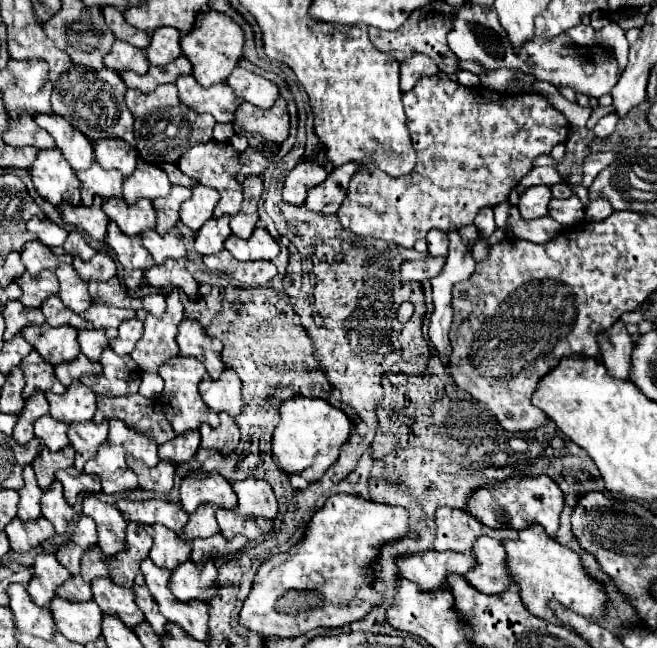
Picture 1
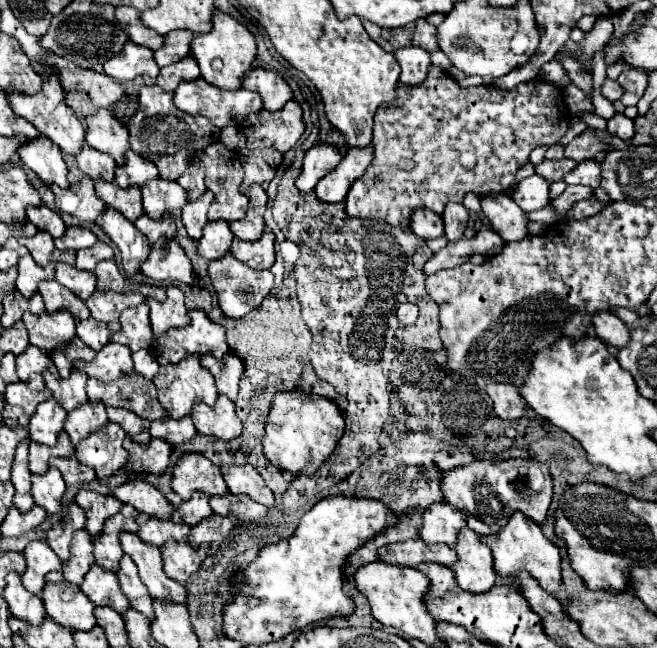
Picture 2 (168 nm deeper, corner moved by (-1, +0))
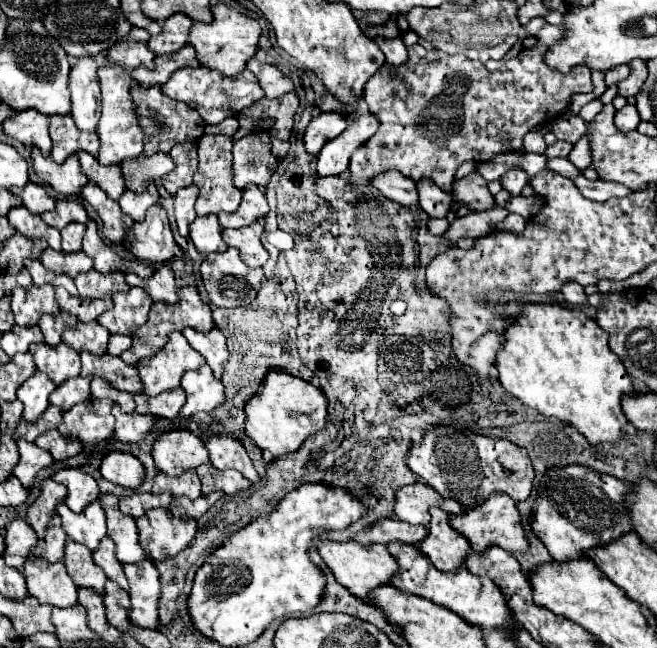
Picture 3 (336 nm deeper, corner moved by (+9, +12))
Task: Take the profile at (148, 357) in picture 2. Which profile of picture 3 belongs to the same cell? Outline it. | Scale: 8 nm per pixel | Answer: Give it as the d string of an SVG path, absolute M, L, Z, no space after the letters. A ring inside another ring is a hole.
M112 334L112 338L110 338L110 354L120 356L122 352L126 352L126 350L130 350L130 348L132 348L132 338Z

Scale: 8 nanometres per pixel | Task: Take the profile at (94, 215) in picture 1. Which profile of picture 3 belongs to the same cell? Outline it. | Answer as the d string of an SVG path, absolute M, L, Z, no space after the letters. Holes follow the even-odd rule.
M32 148L32 160L34 160L34 170L38 178L62 196L80 194L88 182L88 178L80 170L76 156L66 158L64 164L56 164L52 158L42 156L38 148Z

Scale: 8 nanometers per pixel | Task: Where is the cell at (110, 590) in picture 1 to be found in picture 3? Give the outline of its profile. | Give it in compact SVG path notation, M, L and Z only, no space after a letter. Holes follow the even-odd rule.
M66 544L66 560L64 560L70 578L76 582L76 586L88 586L94 588L100 596L104 594L104 584L106 584L106 574L102 568L98 568L92 560L90 548L82 544Z

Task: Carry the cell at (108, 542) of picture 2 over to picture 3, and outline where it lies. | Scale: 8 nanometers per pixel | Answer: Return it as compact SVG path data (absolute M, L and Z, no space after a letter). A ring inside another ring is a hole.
M98 500L94 504L88 504L86 512L80 514L74 514L66 504L60 504L58 514L70 540L88 546L90 550L96 550L100 546L102 536L106 536L106 516Z

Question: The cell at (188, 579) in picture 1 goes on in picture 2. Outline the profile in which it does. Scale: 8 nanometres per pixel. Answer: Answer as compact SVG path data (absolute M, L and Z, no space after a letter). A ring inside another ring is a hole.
M168 540L162 548L162 560L164 560L164 572L180 582L186 584L188 576L200 570L200 564L210 554L210 544L200 544L200 548L192 548L188 542L174 542Z

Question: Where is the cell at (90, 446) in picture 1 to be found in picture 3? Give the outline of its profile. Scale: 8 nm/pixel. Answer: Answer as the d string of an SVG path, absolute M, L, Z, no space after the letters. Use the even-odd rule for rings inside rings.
M76 376L74 380L66 380L50 394L50 404L58 406L62 412L70 410L72 406L90 398L90 378Z

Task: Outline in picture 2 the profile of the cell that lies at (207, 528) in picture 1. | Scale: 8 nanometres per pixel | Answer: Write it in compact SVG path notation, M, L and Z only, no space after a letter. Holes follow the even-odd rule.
M194 492L190 500L184 500L180 506L176 506L176 512L172 514L172 520L188 524L188 526L196 526L202 518L212 514L212 508L210 508L208 500L210 498L204 492Z

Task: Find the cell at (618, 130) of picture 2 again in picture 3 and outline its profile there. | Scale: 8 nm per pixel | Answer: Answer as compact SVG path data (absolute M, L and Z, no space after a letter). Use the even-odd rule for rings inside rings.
M626 104L622 110L618 110L614 114L614 126L620 132L632 132L638 122L640 122L640 116L638 116L638 110L634 104Z

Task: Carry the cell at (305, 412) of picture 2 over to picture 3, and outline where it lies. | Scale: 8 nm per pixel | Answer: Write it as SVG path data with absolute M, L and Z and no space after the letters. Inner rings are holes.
M272 370L264 376L260 390L246 404L246 434L256 442L256 446L264 452L272 452L274 456L284 456L296 452L306 436L312 436L322 430L328 422L328 400L326 396L314 388L310 382L296 378L286 372Z

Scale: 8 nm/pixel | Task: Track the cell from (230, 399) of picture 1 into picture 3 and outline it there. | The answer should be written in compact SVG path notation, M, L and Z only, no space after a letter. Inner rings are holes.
M184 328L182 334L186 336L188 344L206 358L206 364L212 368L214 378L220 380L220 378L222 378L224 364L226 364L226 360L230 358L230 352L228 352L228 348L226 348L226 338L224 338L224 334L222 334L218 328L212 328L212 330L206 332L206 334L196 332L194 328Z

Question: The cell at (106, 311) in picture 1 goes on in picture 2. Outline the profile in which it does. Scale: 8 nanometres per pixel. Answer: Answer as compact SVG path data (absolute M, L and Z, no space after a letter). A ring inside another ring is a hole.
M96 290L86 300L86 306L88 306L92 318L96 318L100 322L112 322L112 320L118 320L126 308L138 306L144 300L146 298L140 292L100 292L100 290Z

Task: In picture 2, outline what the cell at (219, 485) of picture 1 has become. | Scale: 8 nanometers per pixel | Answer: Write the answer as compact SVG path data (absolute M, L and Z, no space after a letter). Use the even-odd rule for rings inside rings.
M186 452L172 468L172 490L182 500L188 500L196 490L208 496L228 494L220 468L196 452Z

